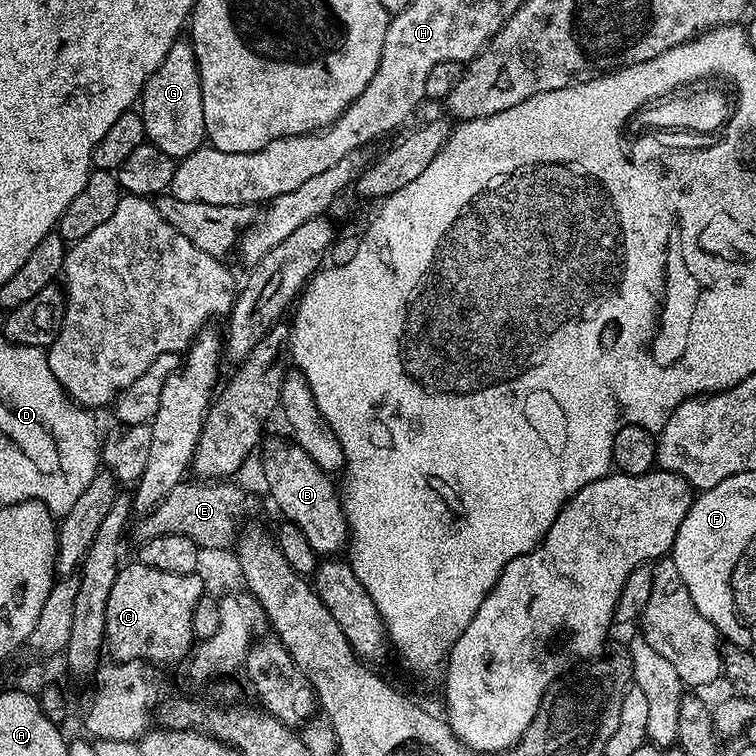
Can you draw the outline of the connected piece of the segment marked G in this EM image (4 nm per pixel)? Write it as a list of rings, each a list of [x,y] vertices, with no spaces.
[[[177,39],[160,69],[145,84],[138,101],[138,111],[144,120],[147,139],[154,146],[158,146],[158,150],[173,158],[183,158],[205,147],[200,61],[196,59],[187,39]]]

